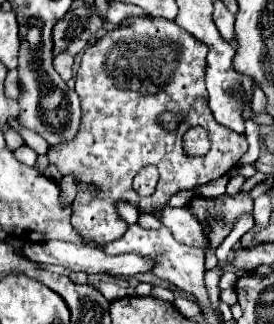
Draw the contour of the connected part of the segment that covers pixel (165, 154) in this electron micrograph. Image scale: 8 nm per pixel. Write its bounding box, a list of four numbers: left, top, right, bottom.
[49,17,247,247]

